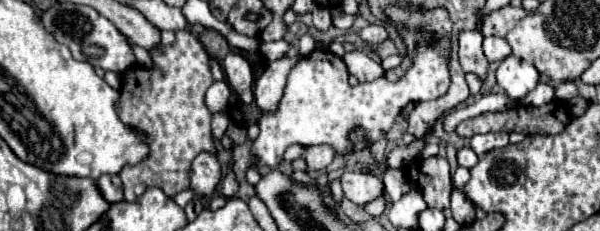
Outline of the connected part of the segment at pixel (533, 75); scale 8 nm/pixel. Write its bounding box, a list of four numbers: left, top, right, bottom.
[496,55,540,99]

